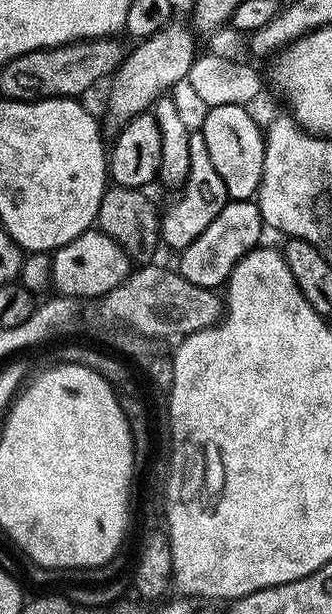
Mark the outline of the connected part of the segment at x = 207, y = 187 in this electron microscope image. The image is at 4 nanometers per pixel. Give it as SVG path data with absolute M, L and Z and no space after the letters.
M199 132L190 133L189 143L191 144L191 166L189 175L185 177L184 186L180 187L177 199L170 204L166 210L160 211L161 234L160 241L165 242L174 252L180 252L195 240L195 236L200 236L204 230L223 212L225 203L230 201L227 188L223 188L223 179L219 177L219 172L215 172L215 164L211 164L211 156L207 153L207 140Z

